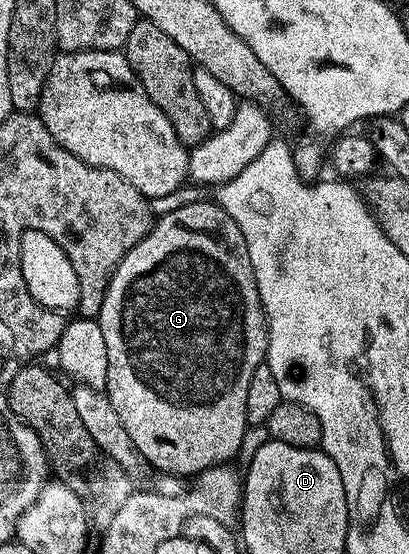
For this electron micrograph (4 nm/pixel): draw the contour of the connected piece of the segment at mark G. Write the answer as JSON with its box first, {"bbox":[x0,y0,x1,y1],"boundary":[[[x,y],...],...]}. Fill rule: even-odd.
{"bbox":[99,200,269,476],"boundary":[[[213,200],[189,202],[160,215],[149,227],[145,238],[139,240],[135,248],[131,248],[121,257],[121,262],[109,275],[109,286],[105,289],[99,321],[103,328],[103,341],[107,343],[107,384],[104,391],[108,394],[123,428],[127,428],[127,436],[131,436],[131,444],[135,444],[138,455],[144,461],[146,458],[154,466],[154,471],[180,476],[196,476],[212,466],[232,463],[233,457],[237,458],[241,453],[247,427],[247,388],[251,385],[251,376],[255,376],[255,368],[266,361],[269,348],[265,309],[261,307],[255,272],[251,268],[251,256],[247,252],[247,240],[243,240],[239,224],[235,224],[235,220],[231,220],[223,207]]]}

